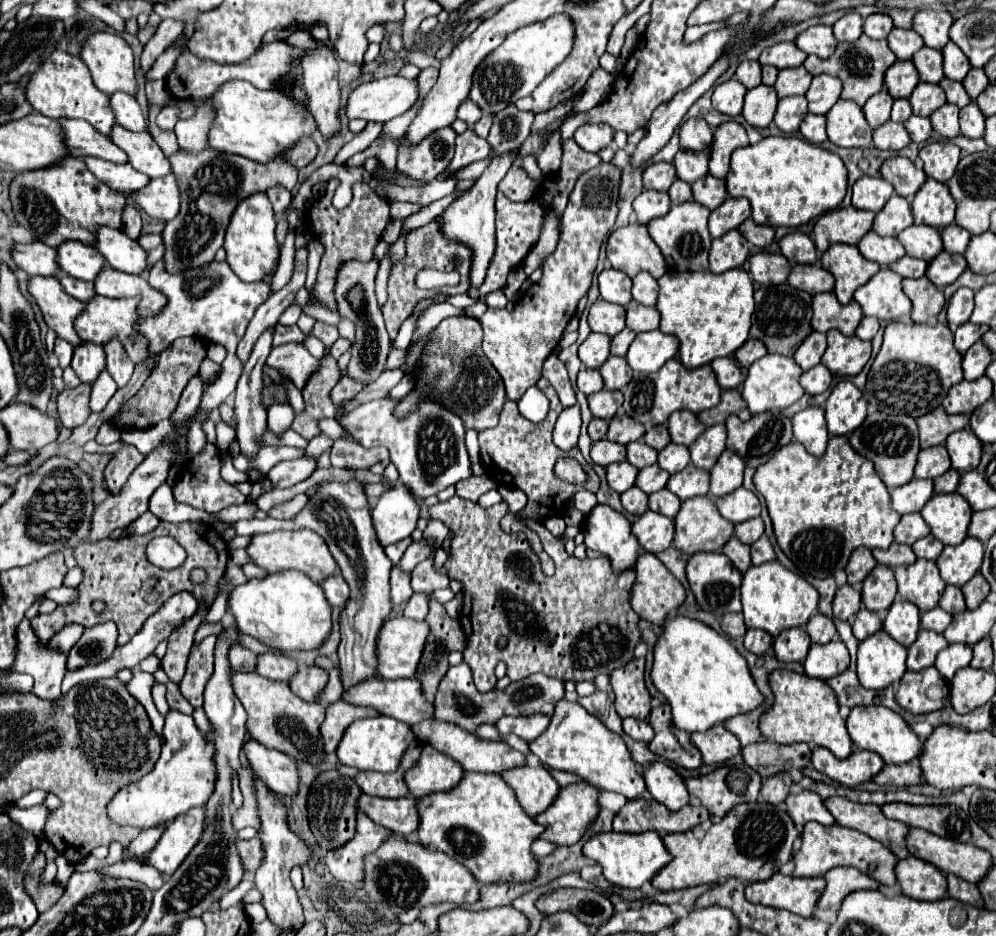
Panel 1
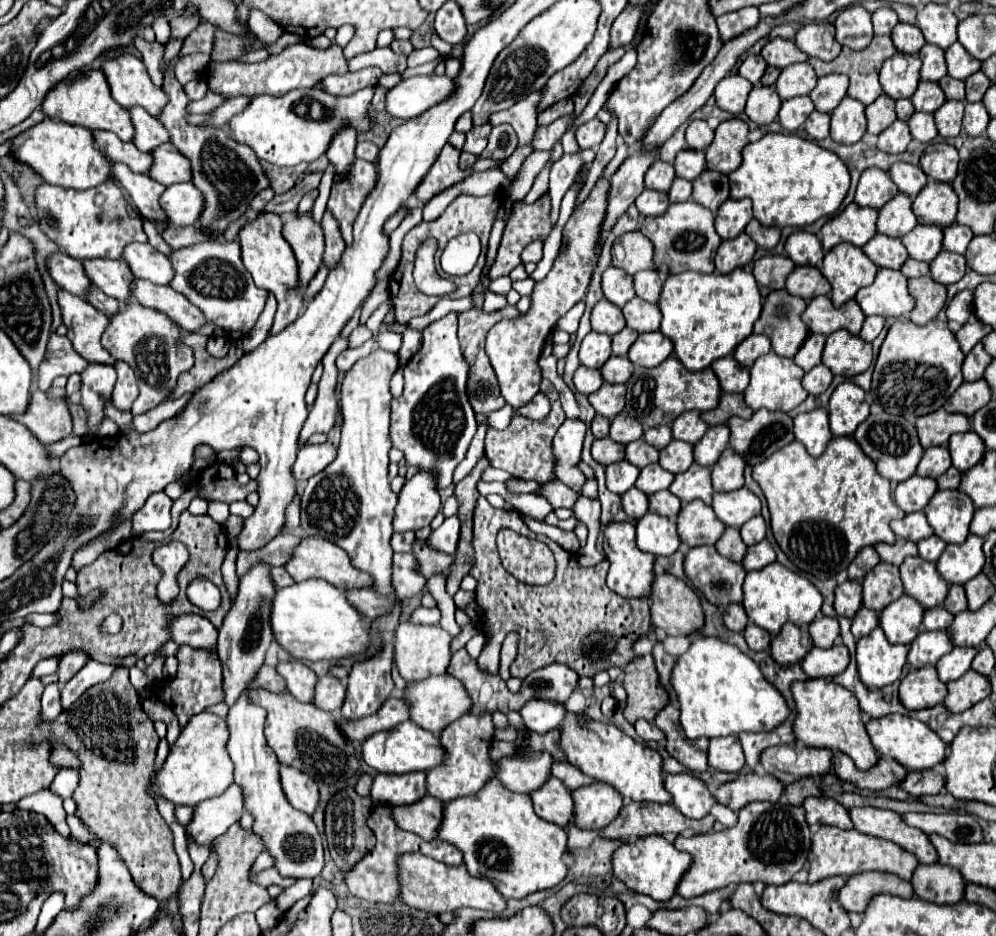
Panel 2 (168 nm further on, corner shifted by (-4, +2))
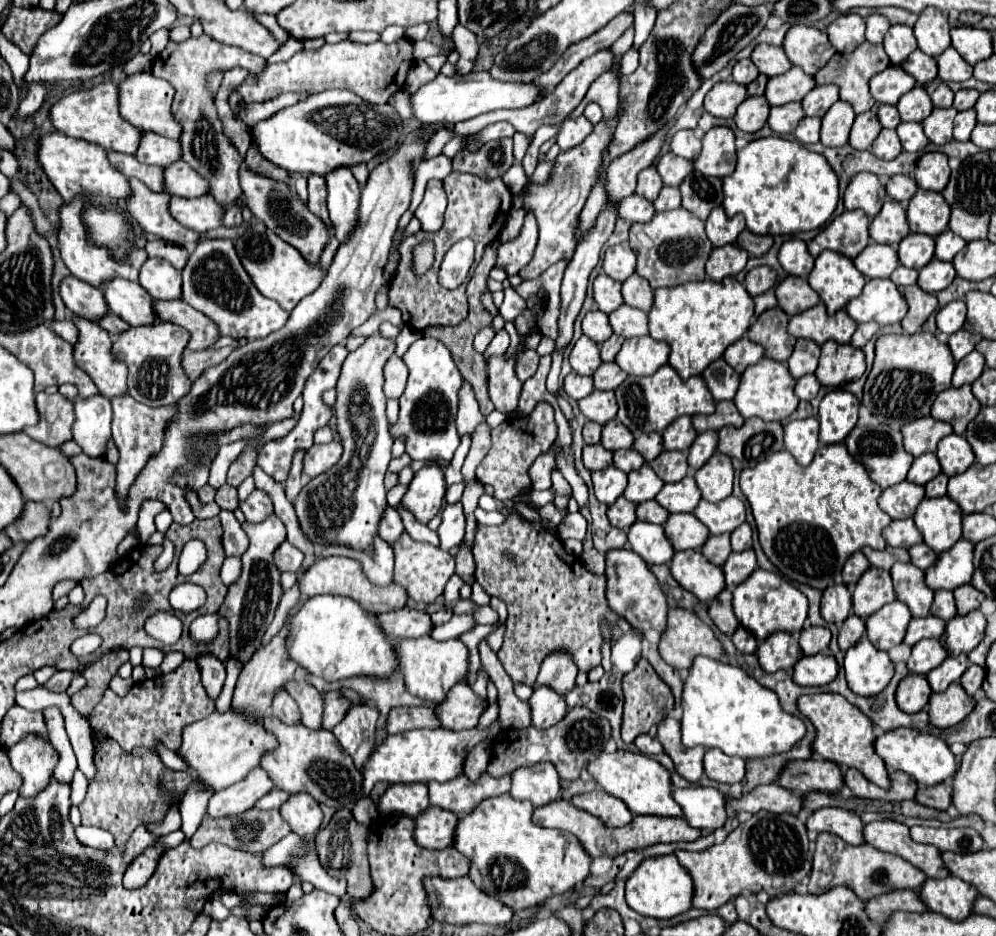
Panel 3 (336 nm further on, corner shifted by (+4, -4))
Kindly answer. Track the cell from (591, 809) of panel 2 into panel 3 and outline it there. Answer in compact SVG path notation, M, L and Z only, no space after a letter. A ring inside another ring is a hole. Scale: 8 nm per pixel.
M592 790L588 794L574 796L572 804L578 806L580 810L586 810L588 814L600 818L610 828L626 826L632 820L628 806L604 790Z

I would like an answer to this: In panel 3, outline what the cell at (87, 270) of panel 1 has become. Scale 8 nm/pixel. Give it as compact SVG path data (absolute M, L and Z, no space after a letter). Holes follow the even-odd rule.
M106 280L102 292L108 302L108 310L126 320L130 326L144 326L154 322L152 296L138 284L130 280Z

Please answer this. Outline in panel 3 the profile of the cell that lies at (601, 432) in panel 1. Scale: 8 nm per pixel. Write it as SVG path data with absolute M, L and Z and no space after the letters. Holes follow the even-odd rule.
M586 422L584 424L584 442L586 444L598 444L600 442L600 432L602 432L602 426L600 424L596 424L596 422Z

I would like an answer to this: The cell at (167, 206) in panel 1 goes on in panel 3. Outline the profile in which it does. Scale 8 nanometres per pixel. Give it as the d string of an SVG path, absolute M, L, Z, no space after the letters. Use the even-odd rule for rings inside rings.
M208 194L206 196L198 196L198 198L172 196L172 200L170 200L170 214L182 226L204 234L204 232L220 226L224 210Z

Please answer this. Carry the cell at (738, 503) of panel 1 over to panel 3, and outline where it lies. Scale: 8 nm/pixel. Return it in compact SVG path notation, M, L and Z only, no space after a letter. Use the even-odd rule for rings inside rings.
M728 496L722 502L708 502L700 500L694 510L694 516L708 526L710 534L724 534L734 532L740 524L746 522L746 506L736 496Z

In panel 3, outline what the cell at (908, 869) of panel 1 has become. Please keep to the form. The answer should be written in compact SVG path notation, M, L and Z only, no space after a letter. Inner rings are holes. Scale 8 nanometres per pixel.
M946 876L940 880L928 878L918 890L918 896L928 910L940 912L952 920L964 920L972 912L972 902L978 896L978 890L960 878Z

